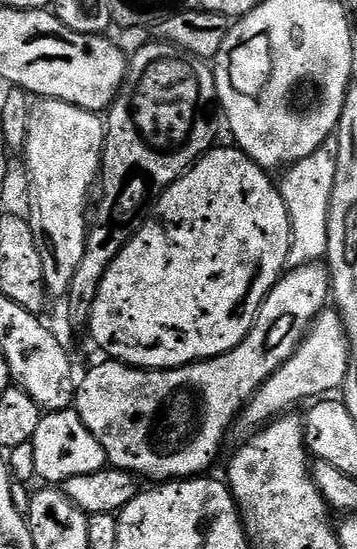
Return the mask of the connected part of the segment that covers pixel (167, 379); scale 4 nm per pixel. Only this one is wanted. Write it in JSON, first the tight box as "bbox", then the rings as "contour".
{"bbox":[72,262,331,481],"contour":[[[317,262],[287,270],[282,278],[278,280],[278,284],[270,290],[268,297],[263,301],[256,321],[252,325],[250,332],[244,337],[244,341],[240,341],[240,345],[236,345],[228,353],[217,355],[211,359],[200,359],[197,363],[189,363],[183,367],[168,367],[165,371],[148,371],[144,367],[131,367],[128,363],[117,361],[98,363],[83,379],[81,376],[77,380],[72,404],[73,410],[78,412],[78,416],[84,421],[84,425],[88,425],[88,429],[96,437],[96,441],[100,441],[100,445],[104,445],[104,453],[106,454],[106,461],[109,466],[119,467],[122,471],[131,471],[133,475],[137,475],[143,480],[154,479],[150,481],[181,481],[183,479],[201,476],[203,473],[209,472],[206,470],[213,465],[214,458],[217,457],[218,450],[221,449],[222,442],[226,439],[226,430],[233,423],[236,423],[246,404],[253,399],[259,387],[264,385],[264,381],[268,381],[268,377],[272,377],[272,373],[276,373],[276,369],[283,367],[293,357],[296,349],[302,343],[302,338],[309,331],[310,324],[314,322],[314,318],[318,314],[327,310],[331,299],[329,267],[323,265],[321,262]]]}

